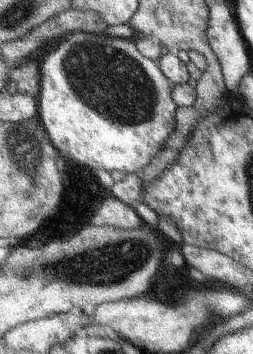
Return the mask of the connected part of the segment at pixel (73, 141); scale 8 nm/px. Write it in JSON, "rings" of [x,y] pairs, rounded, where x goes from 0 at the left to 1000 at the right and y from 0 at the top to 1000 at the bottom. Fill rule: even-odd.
{"rings":[[[269,93],[245,105],[245,119],[174,164],[166,192],[154,198],[154,215],[162,260],[146,299],[146,342],[170,350],[202,404],[225,418],[229,429],[261,429],[273,452],[292,452],[292,458],[344,469],[368,483],[411,477],[427,486],[466,480],[486,489],[545,489],[601,458],[601,449],[648,418],[648,410],[692,370],[704,299],[680,277],[680,232],[644,206],[644,195],[621,172],[561,158],[534,127],[530,110],[510,113],[372,93]]]}

